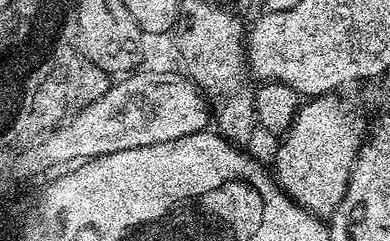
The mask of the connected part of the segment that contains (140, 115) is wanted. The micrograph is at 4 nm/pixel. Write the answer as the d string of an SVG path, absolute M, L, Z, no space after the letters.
M135 70L123 75L119 84L111 83L105 92L95 95L86 102L82 116L70 124L70 128L62 128L62 132L54 132L42 148L34 148L30 156L26 156L26 168L46 168L46 164L58 164L58 160L70 160L70 156L80 156L83 160L95 160L94 152L116 154L118 150L136 150L140 146L156 146L160 142L172 142L176 138L184 138L188 134L203 131L211 123L212 109L202 94L201 88L188 77L178 73L150 73Z

